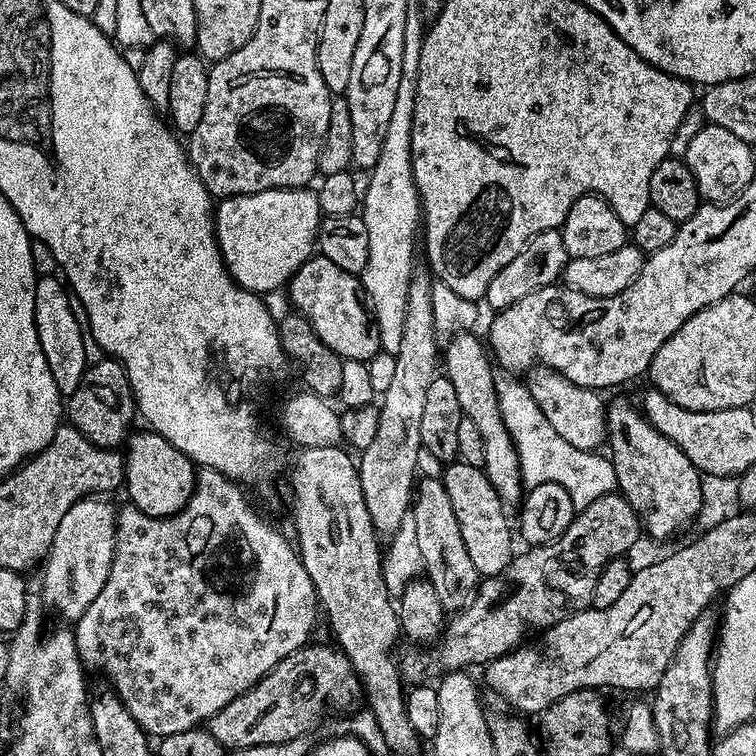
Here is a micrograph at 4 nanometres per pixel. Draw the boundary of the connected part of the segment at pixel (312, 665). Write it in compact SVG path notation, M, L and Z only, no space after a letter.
M309 642L303 648L294 650L286 658L282 658L282 662L278 662L274 668L271 668L254 687L246 690L238 698L234 698L234 702L222 706L218 714L211 716L206 721L206 731L214 738L218 738L220 745L229 750L285 744L291 740L301 739L308 734L304 732L310 731L319 722L320 715L328 704L328 696L332 696L333 702L338 707L350 707L352 699L358 696L358 677L353 672L347 656L331 643L329 644Z

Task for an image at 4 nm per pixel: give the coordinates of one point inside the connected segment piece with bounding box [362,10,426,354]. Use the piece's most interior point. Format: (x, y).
(392, 211)

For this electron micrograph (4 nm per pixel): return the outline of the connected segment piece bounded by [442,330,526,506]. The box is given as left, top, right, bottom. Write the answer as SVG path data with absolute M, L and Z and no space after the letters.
M468 330L457 331L453 335L456 337L445 348L443 345L442 372L454 385L454 391L458 394L458 406L482 433L482 447L486 450L483 467L486 478L494 486L494 490L500 495L505 505L512 506L512 503L515 505L526 492L526 485L520 479L520 459L516 453L516 442L512 440L506 423L502 420L498 394L495 393L494 368L490 363L485 341L481 337L479 340L478 337L472 335L476 334Z

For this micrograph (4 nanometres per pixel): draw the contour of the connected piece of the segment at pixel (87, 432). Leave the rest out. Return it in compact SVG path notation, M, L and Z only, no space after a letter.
M111 358L88 365L78 388L66 400L67 423L99 448L119 449L133 431L132 419L137 416L136 399L132 396L126 370Z

